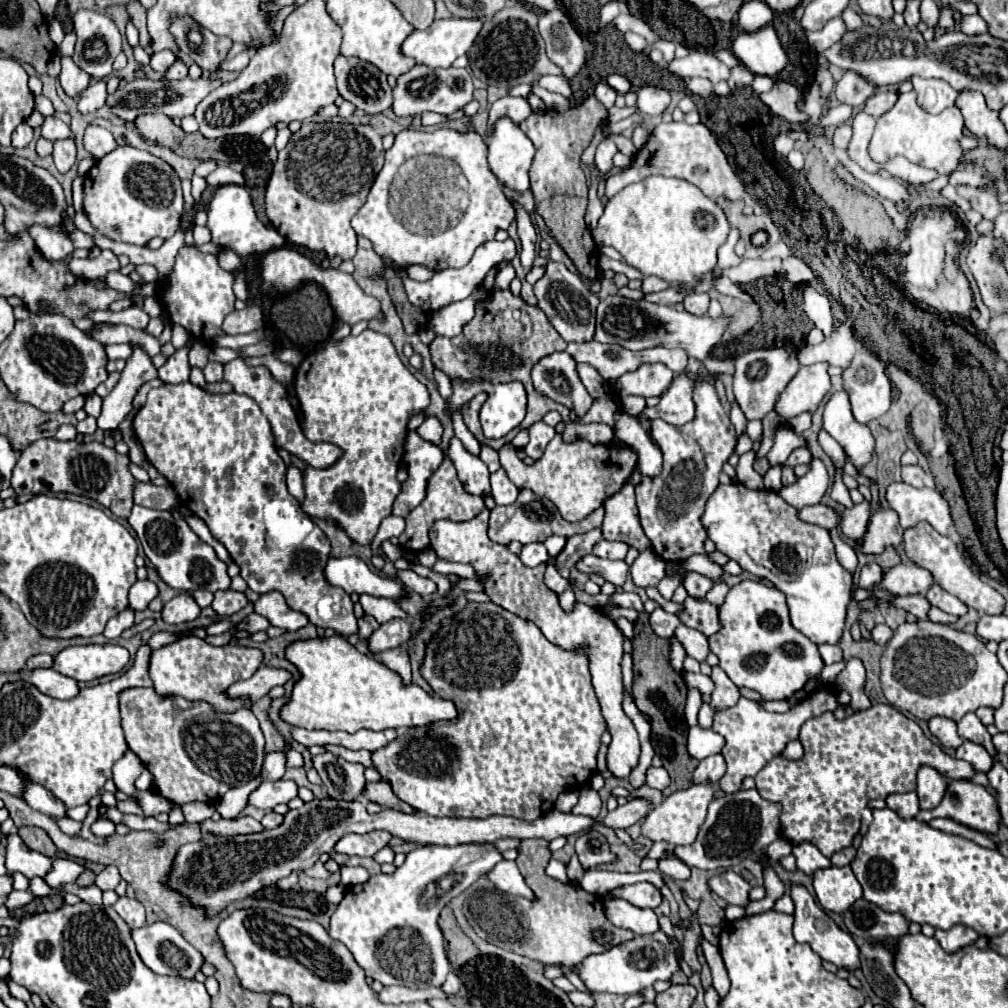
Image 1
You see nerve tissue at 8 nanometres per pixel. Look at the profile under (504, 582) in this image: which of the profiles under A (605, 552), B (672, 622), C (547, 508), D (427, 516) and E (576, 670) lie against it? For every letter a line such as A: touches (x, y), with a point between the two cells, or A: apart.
A: apart
B: apart
C: touches (489, 535)
D: touches (449, 520)
E: touches (535, 624)

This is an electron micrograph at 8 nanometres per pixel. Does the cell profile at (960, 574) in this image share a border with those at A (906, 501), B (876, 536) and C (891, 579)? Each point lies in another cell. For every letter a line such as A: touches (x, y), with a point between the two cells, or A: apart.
A: touches (931, 526)
B: touches (902, 537)
C: touches (924, 568)

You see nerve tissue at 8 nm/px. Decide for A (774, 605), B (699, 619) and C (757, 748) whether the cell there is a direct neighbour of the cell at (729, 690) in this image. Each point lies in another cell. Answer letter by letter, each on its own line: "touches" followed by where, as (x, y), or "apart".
A: touches (728, 676)
B: apart
C: touches (729, 706)

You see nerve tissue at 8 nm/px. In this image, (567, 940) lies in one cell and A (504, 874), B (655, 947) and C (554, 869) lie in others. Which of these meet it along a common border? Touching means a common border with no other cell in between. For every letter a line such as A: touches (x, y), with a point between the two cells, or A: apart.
A: touches (521, 896)
B: touches (604, 952)
C: touches (554, 878)

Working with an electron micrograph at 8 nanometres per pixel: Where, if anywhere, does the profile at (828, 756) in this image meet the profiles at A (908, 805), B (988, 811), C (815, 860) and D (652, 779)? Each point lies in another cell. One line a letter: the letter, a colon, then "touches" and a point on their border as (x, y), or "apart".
A: touches (898, 792)
B: touches (959, 779)
C: touches (815, 846)
D: apart

